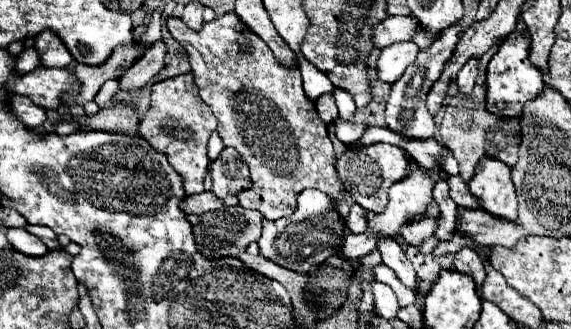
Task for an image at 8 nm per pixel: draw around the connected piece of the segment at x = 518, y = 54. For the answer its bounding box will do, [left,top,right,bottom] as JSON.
[485,32,545,118]

